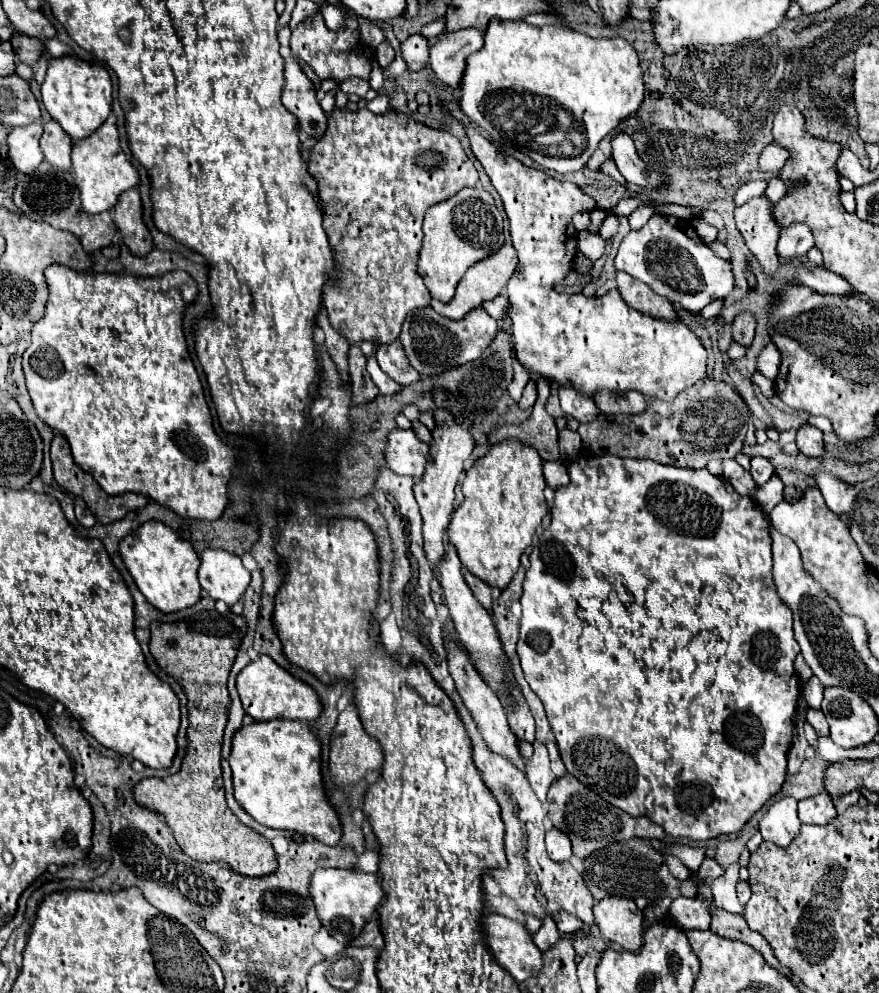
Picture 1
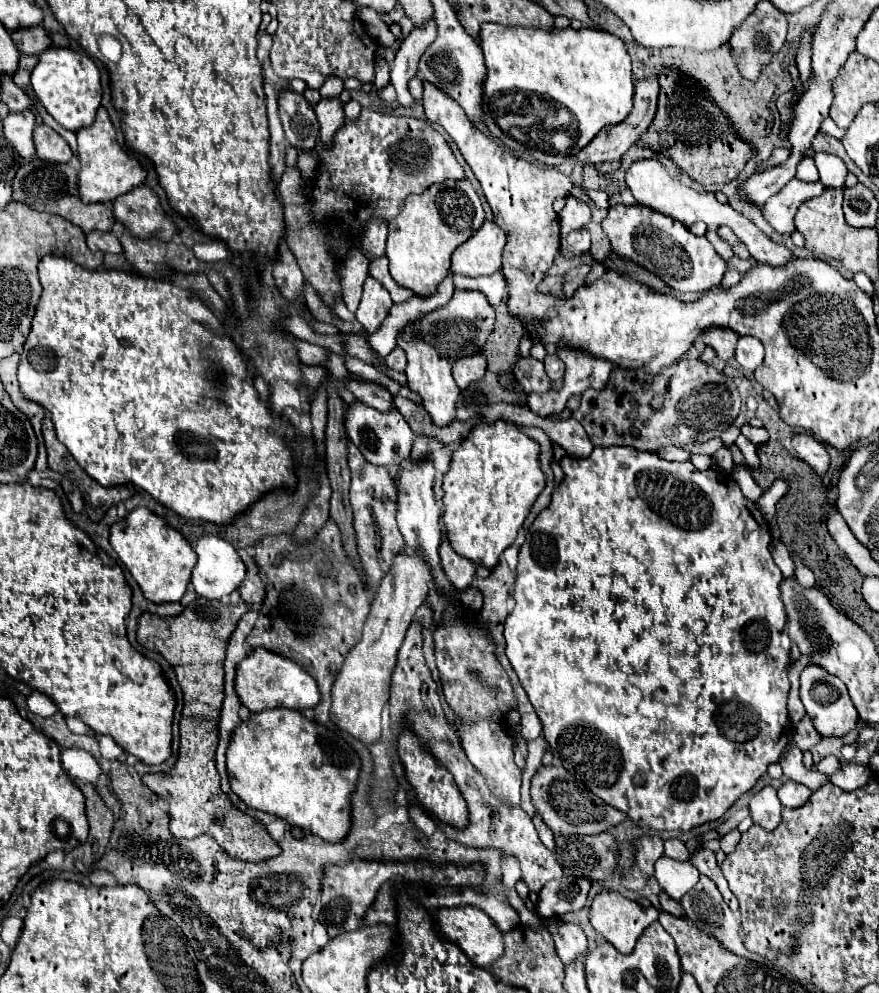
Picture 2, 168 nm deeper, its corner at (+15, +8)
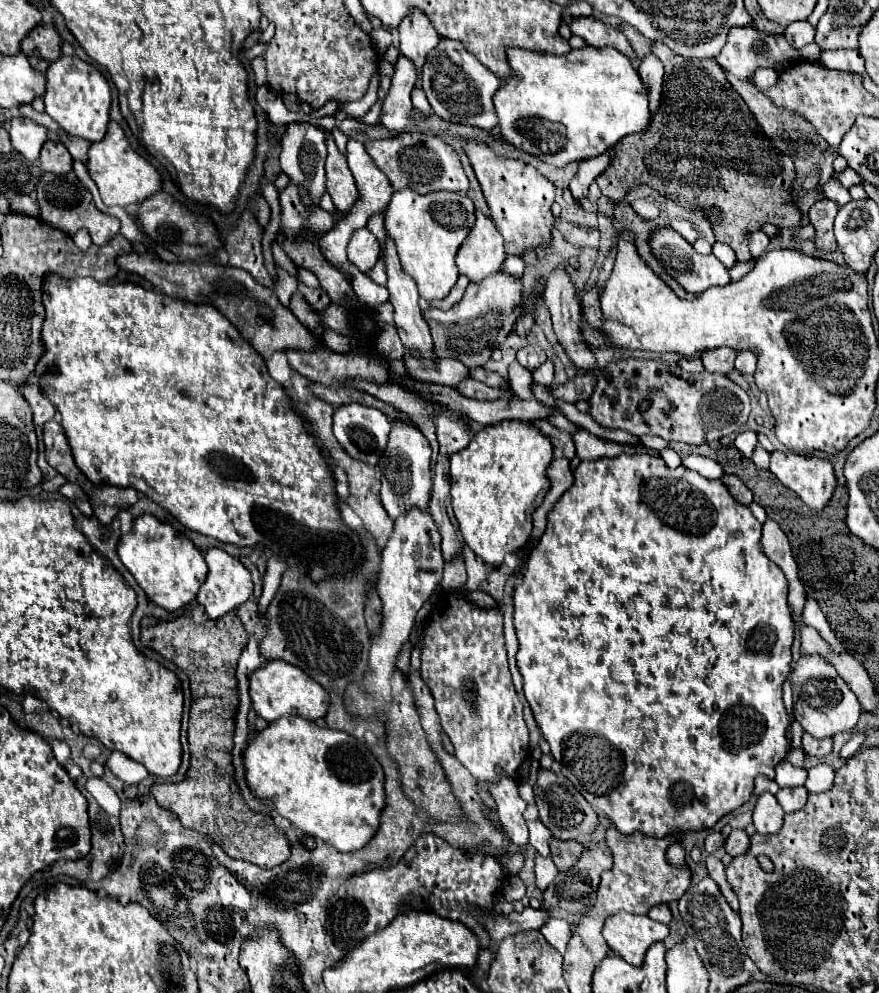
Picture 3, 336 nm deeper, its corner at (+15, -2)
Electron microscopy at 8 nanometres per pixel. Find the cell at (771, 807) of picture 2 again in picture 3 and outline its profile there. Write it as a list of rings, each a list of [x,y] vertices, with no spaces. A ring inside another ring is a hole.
[[[763,792],[757,800],[757,806],[753,810],[753,824],[759,834],[775,834],[783,826],[783,808],[777,802],[777,798],[769,792]]]

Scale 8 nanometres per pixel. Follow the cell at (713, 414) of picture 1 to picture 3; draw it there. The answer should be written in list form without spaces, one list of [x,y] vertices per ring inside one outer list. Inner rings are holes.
[[[627,358],[609,362],[599,372],[589,414],[607,428],[621,428],[635,436],[655,434],[663,440],[705,444],[739,432],[749,416],[749,394],[725,374],[689,374],[661,360]]]

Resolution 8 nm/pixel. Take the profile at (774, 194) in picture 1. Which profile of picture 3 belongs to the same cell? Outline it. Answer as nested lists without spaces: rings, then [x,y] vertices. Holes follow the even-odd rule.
[[[829,180],[829,182],[827,182],[827,184],[823,184],[821,188],[823,188],[825,196],[827,196],[827,198],[831,198],[831,200],[835,200],[839,206],[843,206],[843,204],[847,204],[847,202],[851,200],[849,190],[847,190],[845,186],[841,186],[839,182],[835,182],[835,180]]]

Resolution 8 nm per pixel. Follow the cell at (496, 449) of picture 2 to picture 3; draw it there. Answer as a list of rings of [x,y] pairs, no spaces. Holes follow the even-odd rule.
[[[503,420],[493,426],[485,426],[473,434],[467,448],[455,452],[451,458],[451,502],[459,520],[465,544],[491,566],[501,566],[505,554],[519,550],[531,536],[531,514],[543,502],[549,492],[547,466],[553,460],[551,440],[533,424],[521,420]]]

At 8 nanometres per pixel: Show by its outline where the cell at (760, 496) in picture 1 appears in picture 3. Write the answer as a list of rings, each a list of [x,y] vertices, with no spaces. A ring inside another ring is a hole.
[[[747,430],[747,432],[741,432],[735,436],[735,446],[743,452],[743,456],[751,458],[755,446],[757,446],[757,432],[753,430]]]

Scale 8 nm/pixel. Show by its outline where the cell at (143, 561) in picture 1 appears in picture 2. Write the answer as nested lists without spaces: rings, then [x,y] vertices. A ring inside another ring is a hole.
[[[147,508],[131,510],[123,520],[111,526],[109,542],[125,568],[141,586],[143,596],[149,602],[177,602],[185,594],[185,588],[195,566],[195,552],[181,532],[165,524],[163,518]]]

